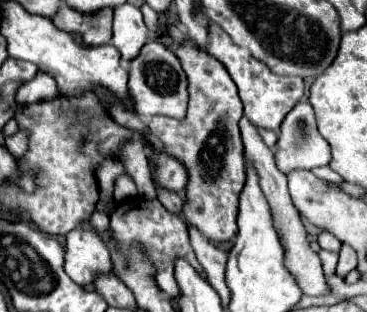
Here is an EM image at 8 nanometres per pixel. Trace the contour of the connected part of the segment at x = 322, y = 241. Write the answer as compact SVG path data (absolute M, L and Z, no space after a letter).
M321 232L317 242L319 242L319 246L321 246L321 248L331 250L331 252L339 252L339 248L341 248L341 242L339 242L331 232Z

